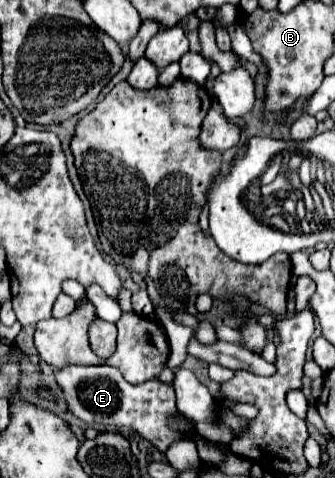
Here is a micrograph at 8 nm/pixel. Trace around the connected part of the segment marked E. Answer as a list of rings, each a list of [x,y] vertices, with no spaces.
[[[68,366],[56,372],[56,382],[62,386],[68,408],[74,416],[78,416],[84,422],[96,422],[96,424],[116,424],[116,426],[132,426],[142,438],[150,440],[160,452],[166,452],[166,448],[176,440],[182,438],[176,430],[168,428],[166,418],[168,414],[176,412],[176,396],[174,388],[160,384],[156,380],[144,382],[144,384],[128,384],[120,372],[112,366]]]

